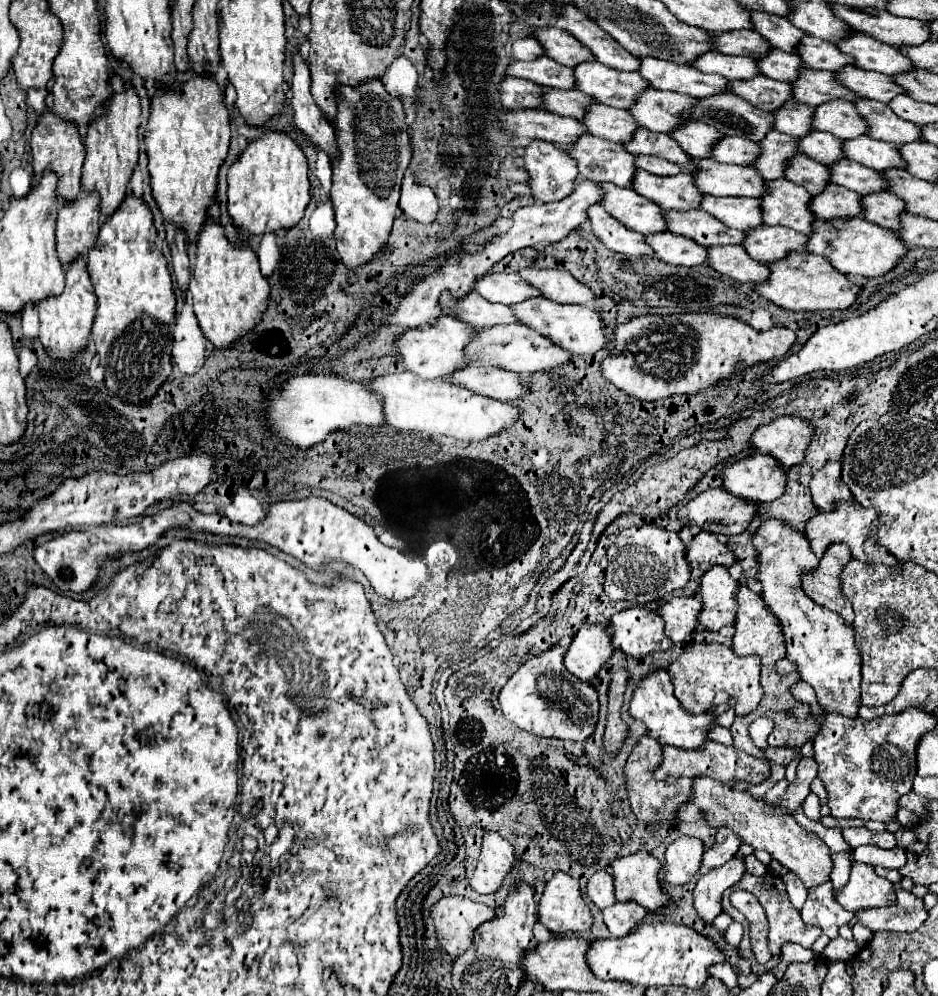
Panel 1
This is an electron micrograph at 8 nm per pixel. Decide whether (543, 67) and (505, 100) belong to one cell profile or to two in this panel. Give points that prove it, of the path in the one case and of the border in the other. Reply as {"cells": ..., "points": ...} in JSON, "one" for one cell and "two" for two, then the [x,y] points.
{"cells":"two","points":[[507,75],[532,81],[534,82],[534,84],[537,84],[541,87]]}

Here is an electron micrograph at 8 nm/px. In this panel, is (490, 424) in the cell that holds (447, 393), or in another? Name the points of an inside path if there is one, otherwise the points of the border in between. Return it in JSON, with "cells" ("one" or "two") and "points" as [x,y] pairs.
{"cells":"one","points":[[465,408]]}

